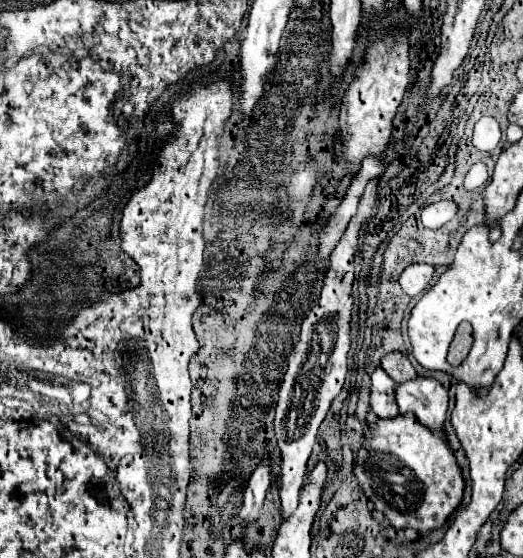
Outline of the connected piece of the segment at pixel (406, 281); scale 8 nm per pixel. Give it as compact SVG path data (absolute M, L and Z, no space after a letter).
M413 263L399 275L399 285L403 287L403 291L409 297L415 297L415 295L423 293L429 287L429 283L433 279L433 273L435 273L433 265Z

